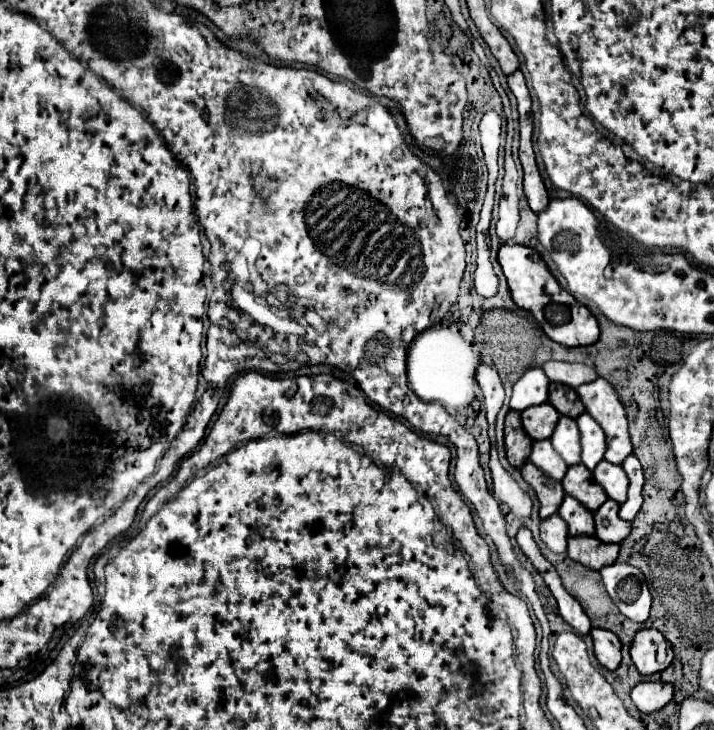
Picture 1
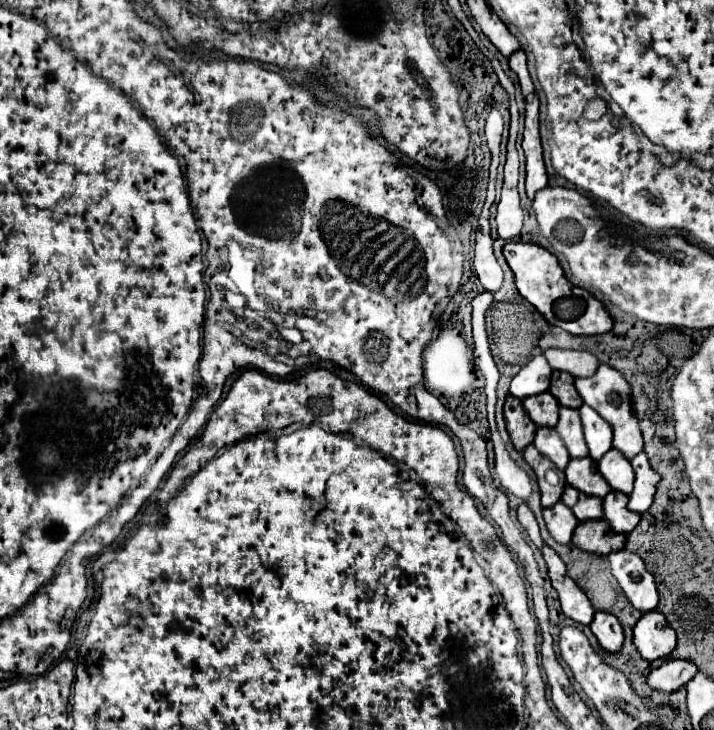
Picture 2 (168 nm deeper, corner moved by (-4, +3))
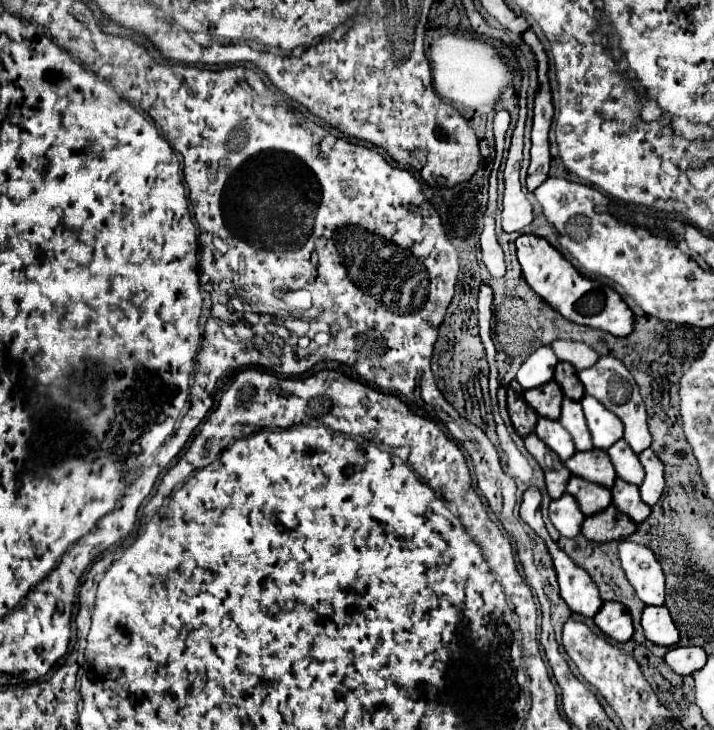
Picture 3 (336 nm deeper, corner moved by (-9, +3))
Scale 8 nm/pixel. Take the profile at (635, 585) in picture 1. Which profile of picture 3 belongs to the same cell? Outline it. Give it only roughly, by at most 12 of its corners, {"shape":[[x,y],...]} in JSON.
{"shape":[[620,542],[620,562],[638,598],[664,604],[664,574],[654,552]]}

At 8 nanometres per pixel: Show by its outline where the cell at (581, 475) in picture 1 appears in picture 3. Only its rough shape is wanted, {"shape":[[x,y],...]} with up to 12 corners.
{"shape":[[606,450],[576,452],[564,464],[572,474],[612,488]]}

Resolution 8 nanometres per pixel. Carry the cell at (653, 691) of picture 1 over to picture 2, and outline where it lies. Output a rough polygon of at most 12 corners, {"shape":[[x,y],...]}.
{"shape":[[669,660],[649,672],[647,686],[675,692],[697,668],[689,660]]}

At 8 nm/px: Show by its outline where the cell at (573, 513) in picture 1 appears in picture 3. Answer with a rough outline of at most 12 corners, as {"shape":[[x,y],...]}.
{"shape":[[580,476],[568,480],[566,492],[586,516],[612,504],[608,488]]}

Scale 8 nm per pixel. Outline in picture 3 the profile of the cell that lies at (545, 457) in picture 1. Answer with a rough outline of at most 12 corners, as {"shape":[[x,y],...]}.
{"shape":[[538,418],[536,430],[564,462],[576,452],[558,420]]}

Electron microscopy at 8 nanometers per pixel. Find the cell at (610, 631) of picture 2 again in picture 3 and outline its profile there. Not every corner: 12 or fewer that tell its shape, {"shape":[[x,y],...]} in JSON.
{"shape":[[604,602],[594,622],[618,642],[632,638],[632,618],[620,602]]}

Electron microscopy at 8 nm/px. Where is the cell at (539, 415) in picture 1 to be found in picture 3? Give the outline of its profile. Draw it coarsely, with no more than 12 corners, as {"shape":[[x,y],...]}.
{"shape":[[550,380],[524,390],[524,400],[552,420],[560,416],[564,394]]}

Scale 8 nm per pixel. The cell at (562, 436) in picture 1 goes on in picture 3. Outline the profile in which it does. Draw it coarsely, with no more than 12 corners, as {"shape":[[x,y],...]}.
{"shape":[[564,398],[558,420],[576,450],[592,448],[580,402]]}

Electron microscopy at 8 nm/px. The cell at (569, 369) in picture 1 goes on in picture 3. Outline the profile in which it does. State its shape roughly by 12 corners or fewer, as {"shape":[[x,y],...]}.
{"shape":[[554,340],[560,362],[576,370],[596,364],[598,354],[584,342]]}

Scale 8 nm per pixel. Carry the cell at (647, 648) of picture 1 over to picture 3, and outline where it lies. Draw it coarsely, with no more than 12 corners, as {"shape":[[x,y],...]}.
{"shape":[[646,606],[642,628],[654,644],[674,646],[678,628],[666,606]]}

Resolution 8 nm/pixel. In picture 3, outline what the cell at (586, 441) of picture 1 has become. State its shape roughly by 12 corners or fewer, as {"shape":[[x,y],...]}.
{"shape":[[594,396],[580,404],[596,448],[622,438],[622,420]]}

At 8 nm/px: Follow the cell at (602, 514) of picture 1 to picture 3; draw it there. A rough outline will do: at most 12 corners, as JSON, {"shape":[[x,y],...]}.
{"shape":[[622,478],[612,486],[612,504],[636,524],[646,520],[650,506],[638,486]]}

